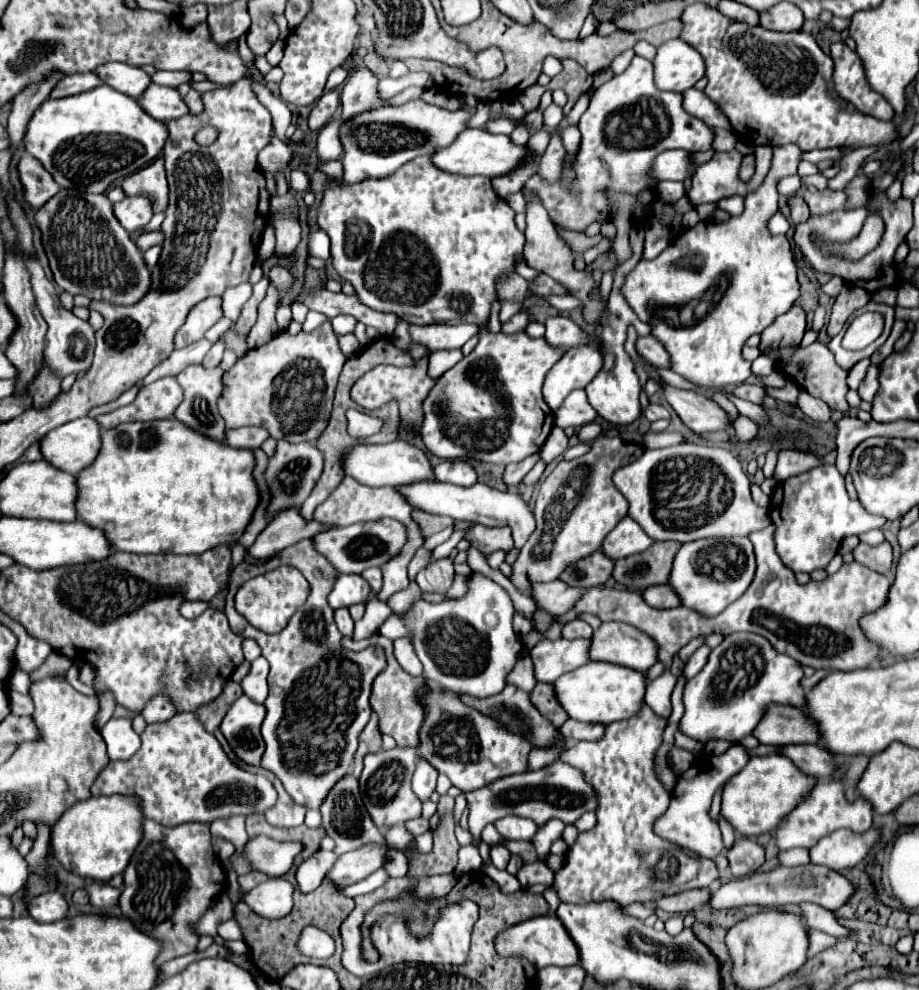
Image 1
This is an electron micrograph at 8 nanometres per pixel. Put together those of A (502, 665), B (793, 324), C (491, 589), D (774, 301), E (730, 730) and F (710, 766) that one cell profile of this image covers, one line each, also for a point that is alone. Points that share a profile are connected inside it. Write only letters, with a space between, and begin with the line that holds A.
A C
B
D
E
F

